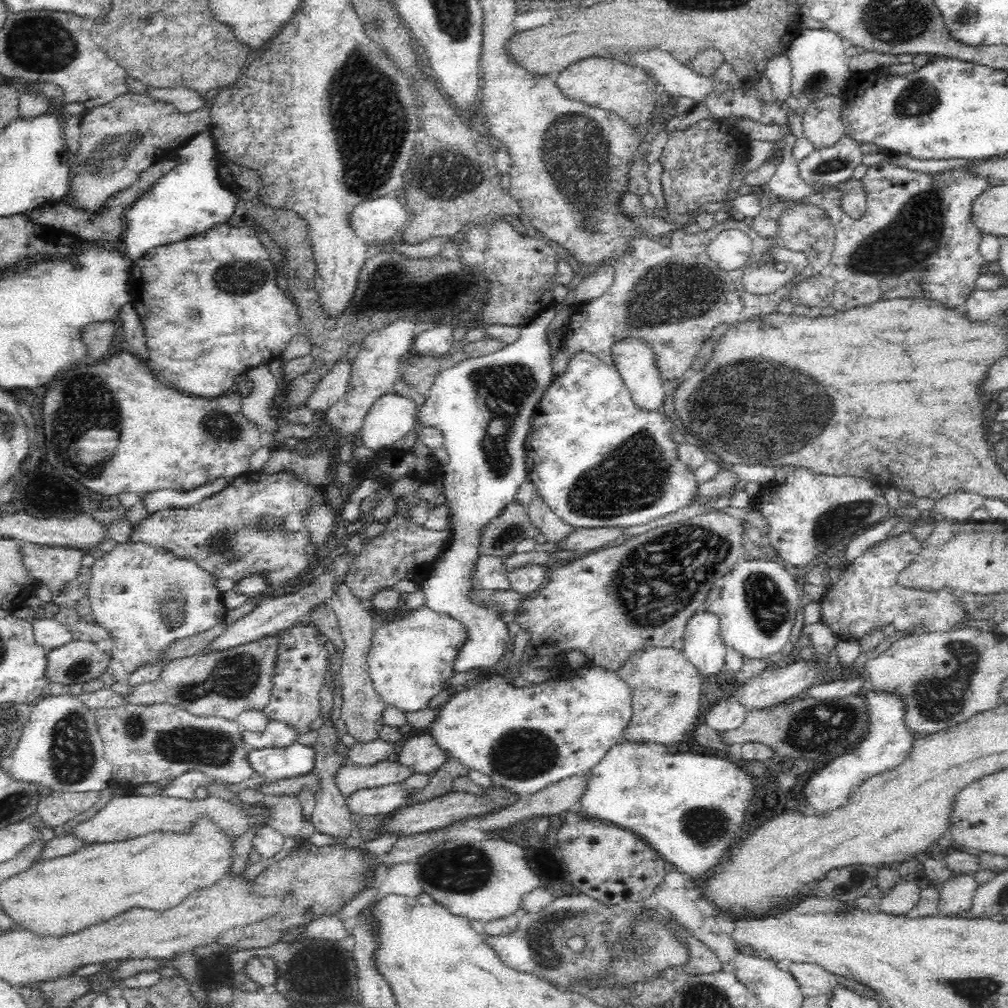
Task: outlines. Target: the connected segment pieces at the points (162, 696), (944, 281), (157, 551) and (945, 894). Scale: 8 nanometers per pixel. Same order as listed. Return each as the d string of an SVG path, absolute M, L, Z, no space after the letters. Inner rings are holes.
M275 632L255 642L230 648L224 652L174 659L163 667L162 673L154 681L132 685L122 702L136 705L166 702L185 708L194 716L216 716L236 721L241 712L262 711L268 706L280 672L277 664L281 650L282 637L280 632Z
M887 162L868 167L862 180L868 198L866 210L858 218L844 213L838 192L822 194L819 206L828 211L835 226L834 248L826 266L816 275L796 280L788 286L788 298L795 305L821 309L831 306L841 312L878 300L911 298L933 300L948 309L960 308L970 293L977 289L976 280L980 278L984 266L984 259L978 252L983 234L970 222L970 214L972 202L989 188L987 181L984 178L965 178L959 172L933 180L930 175L895 167Z
M132 541L117 543L110 552L96 552L94 563L90 566L90 580L86 584L86 598L88 598L89 605L91 606L92 615L94 615L95 623L100 628L108 630L114 639L116 639L116 648L111 652L112 658L107 667L112 669L116 677L117 683L122 685L129 684L130 670L134 670L134 666L138 666L139 663L150 661L150 664L155 663L155 658L151 658L157 651L164 649L168 644L171 644L174 640L190 637L194 634L205 632L217 624L224 622L227 616L227 608L222 601L222 594L218 590L218 578L213 573L208 572L205 568L202 568L200 564L197 564L196 560L192 560L190 557L180 557L176 552L170 552L168 548L164 548L161 545L154 544L153 542L145 541Z
M956 875L948 879L938 892L938 916L953 917L971 911L979 885L974 876Z

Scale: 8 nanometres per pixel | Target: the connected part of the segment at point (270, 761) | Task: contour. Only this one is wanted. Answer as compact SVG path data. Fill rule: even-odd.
M293 742L280 749L252 749L249 751L249 760L256 773L268 780L278 781L310 773L315 765L315 751L310 746Z

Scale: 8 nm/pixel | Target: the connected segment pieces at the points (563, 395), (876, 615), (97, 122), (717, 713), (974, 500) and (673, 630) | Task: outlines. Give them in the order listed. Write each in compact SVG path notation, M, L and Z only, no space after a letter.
M587 352L578 353L553 383L545 390L544 396L538 403L532 423L530 425L524 443L524 456L527 472L527 480L532 483L536 495L546 503L548 509L558 516L562 523L572 529L595 529L595 528L630 528L630 526L642 526L648 522L654 522L658 518L664 518L672 512L678 512L680 508L688 508L696 503L699 494L699 484L694 477L694 470L684 464L676 452L677 442L672 440L671 434L674 431L672 423L666 418L663 412L644 413L634 406L630 398L630 391L624 385L619 371L607 367L599 358Z
M907 536L894 537L870 547L865 553L852 560L842 570L838 580L819 599L819 623L828 626L837 641L858 640L860 643L862 638L867 638L872 632L884 630L887 626L894 626L896 632L900 632L905 638L918 638L918 636L928 636L930 633L944 634L960 630L958 629L960 624L972 620L970 610L966 609L965 600L961 598L962 592L956 588L940 588L939 590L910 588L898 582L900 571L914 560L919 548L920 544L913 542Z
M128 93L112 102L105 104L101 107L94 107L89 111L86 111L82 114L82 117L79 119L79 128L80 128L80 149L78 149L78 154L72 159L70 167L72 168L71 175L69 177L69 191L72 192L74 199L78 201L78 206L85 208L86 210L96 210L102 202L106 201L111 195L114 195L116 192L125 190L131 184L134 184L134 181L138 178L138 175L146 168L153 166L158 162L159 159L162 159L165 152L168 153L168 150L173 150L175 148L180 148L186 141L190 138L198 135L200 132L205 132L207 129L210 129L211 123L211 110L209 105L202 107L196 112L180 115L173 104L167 103L166 101L156 100L151 96L141 95L136 93Z
M734 697L723 698L709 710L705 722L710 728L723 733L742 726L748 713Z
M950 491L935 499L933 507L942 518L959 523L970 520L972 512L983 506L984 500L983 496L976 493Z
M709 511L693 518L684 518L680 522L668 523L665 526L656 527L648 530L646 534L640 534L640 536L634 536L630 540L626 540L619 546L615 547L603 547L597 549L592 554L587 556L578 556L572 560L566 561L565 565L560 565L558 568L552 571L549 577L546 577L546 582L536 594L523 598L521 604L525 610L523 615L517 617L522 629L527 629L532 634L532 638L527 645L523 659L521 662L521 675L515 679L515 687L529 687L530 685L539 685L544 683L548 679L547 672L539 670L540 665L550 664L551 661L559 661L560 658L564 658L564 655L573 649L583 651L590 666L602 667L603 669L618 668L618 662L623 657L635 652L636 649L640 649L642 646L653 645L656 647L673 647L680 645L687 624L694 618L697 608L700 604L704 603L704 596L708 594L710 588L716 586L722 576L730 570L732 564L736 564L736 561L742 555L742 548L744 538L746 537L745 526L742 520L736 519L721 511Z

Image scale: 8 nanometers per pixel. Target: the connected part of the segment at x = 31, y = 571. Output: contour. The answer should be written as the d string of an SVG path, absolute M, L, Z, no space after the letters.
M28 542L18 545L18 553L26 574L44 584L52 594L58 594L76 576L85 551Z

